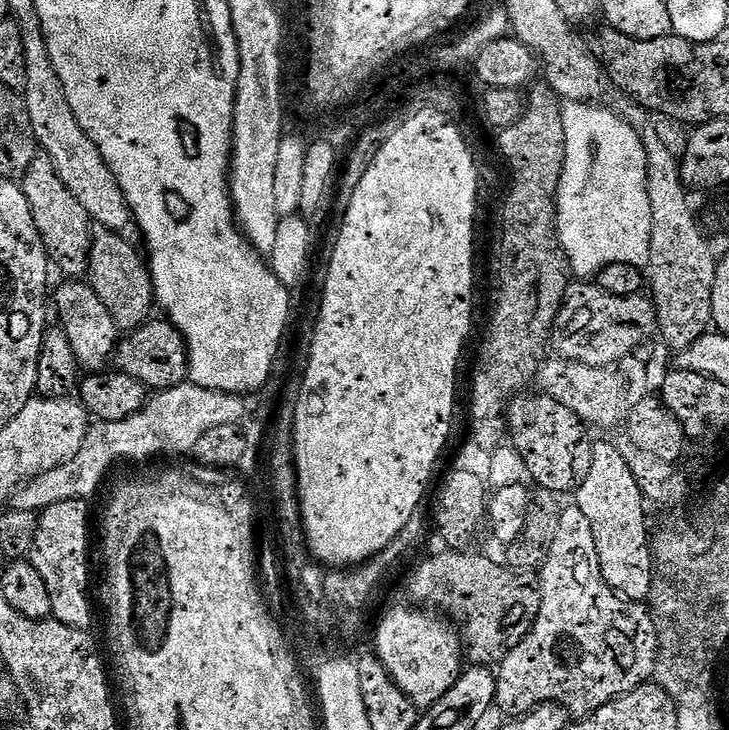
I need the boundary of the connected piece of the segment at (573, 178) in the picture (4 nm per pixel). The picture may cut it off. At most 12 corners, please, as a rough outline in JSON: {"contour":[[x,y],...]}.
{"contour":[[563,105],[556,233],[571,275],[648,268],[647,154],[627,119]]}

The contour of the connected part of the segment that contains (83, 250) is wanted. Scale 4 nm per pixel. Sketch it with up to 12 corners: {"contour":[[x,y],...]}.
{"contour":[[37,154],[22,187],[49,261],[88,270],[94,221]]}

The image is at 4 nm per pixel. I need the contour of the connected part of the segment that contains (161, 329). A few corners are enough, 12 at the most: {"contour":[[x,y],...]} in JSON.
{"contour":[[167,318],[127,333],[114,364],[160,393],[188,380],[188,345]]}

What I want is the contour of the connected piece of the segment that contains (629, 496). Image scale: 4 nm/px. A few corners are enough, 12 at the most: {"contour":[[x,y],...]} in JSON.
{"contour":[[610,441],[592,446],[575,507],[602,578],[643,601],[653,572],[646,501]]}

